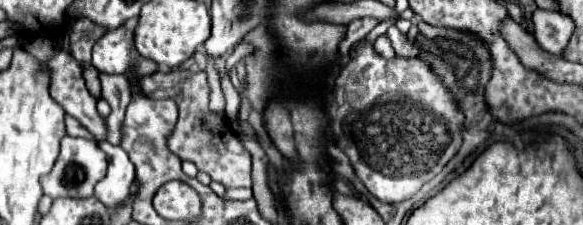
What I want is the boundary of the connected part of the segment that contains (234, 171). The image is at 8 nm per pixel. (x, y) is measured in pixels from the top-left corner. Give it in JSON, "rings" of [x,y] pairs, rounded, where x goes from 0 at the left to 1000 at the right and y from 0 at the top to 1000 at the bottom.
{"rings":[[[295,307],[295,316],[271,316],[244,351],[244,404],[257,440],[298,440],[309,520],[305,547],[288,609],[288,662],[305,689],[309,707],[322,707],[336,724],[343,760],[353,760],[367,804],[381,813],[384,831],[432,831],[432,724],[429,680],[412,644],[401,609],[398,573],[388,556],[388,520],[367,511],[357,493],[357,360],[353,324],[329,324],[319,307]]]}

